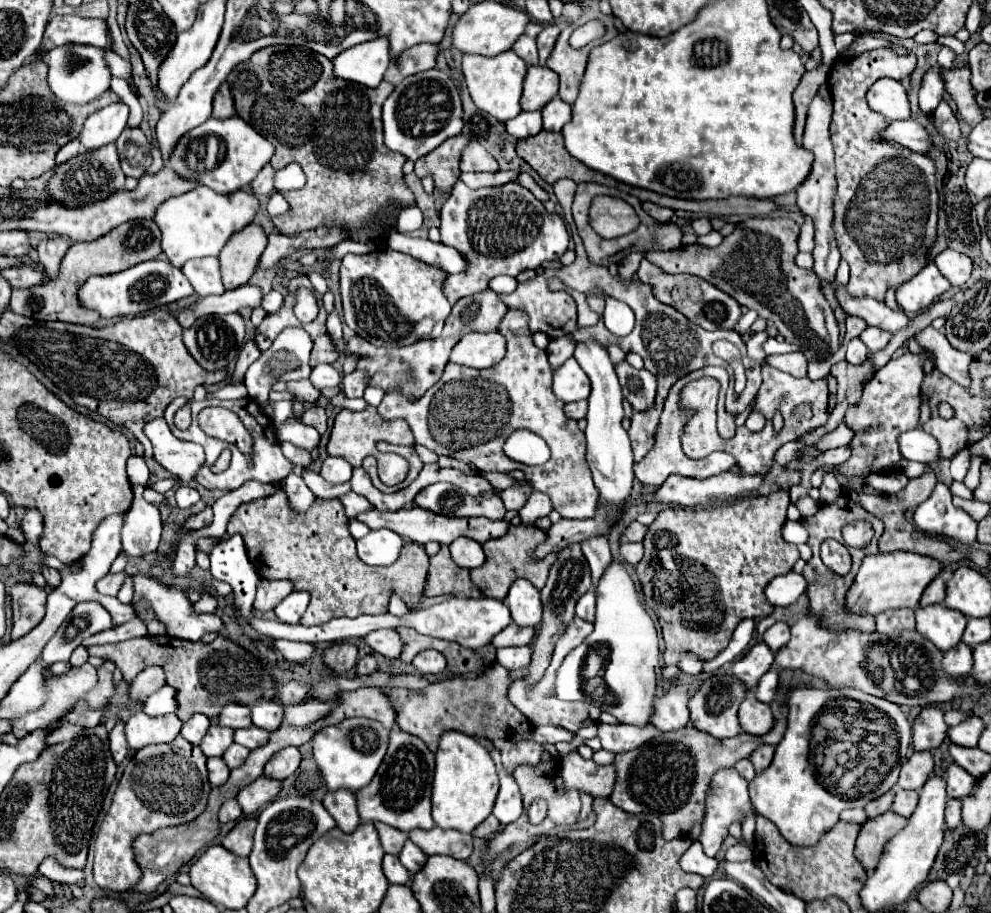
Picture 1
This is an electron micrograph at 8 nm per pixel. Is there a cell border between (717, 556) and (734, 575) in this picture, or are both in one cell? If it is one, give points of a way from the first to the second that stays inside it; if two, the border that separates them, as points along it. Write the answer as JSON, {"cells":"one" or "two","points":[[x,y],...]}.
{"cells":"one","points":[[733,561]]}

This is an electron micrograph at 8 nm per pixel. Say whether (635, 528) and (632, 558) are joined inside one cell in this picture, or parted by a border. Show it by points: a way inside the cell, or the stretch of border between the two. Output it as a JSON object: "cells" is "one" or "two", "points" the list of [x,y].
{"cells":"two","points":[[621,546],[625,545],[626,543],[642,542]]}

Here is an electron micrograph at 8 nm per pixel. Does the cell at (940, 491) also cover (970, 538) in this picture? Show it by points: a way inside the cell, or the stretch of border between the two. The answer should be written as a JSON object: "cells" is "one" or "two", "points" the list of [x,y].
{"cells":"one","points":[[958,518],[966,528]]}

